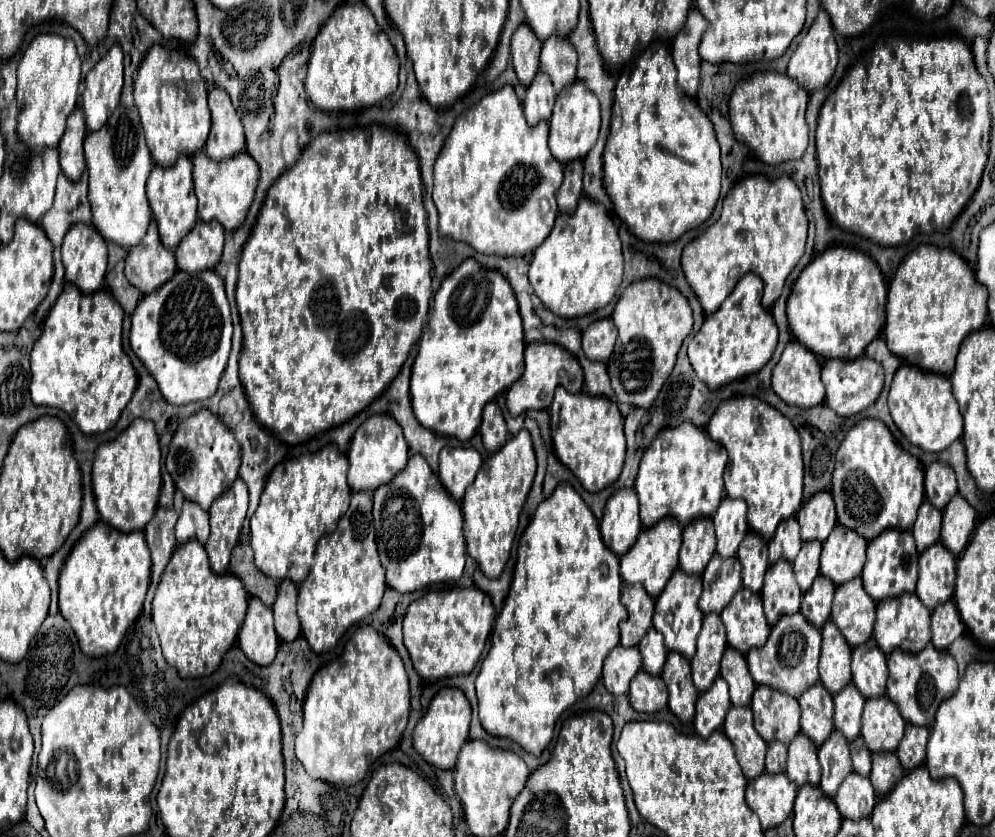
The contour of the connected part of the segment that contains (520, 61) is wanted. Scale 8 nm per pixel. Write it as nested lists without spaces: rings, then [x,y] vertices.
[[[521,24],[511,40],[511,62],[523,86],[529,86],[539,70],[539,52],[541,42],[529,28],[525,28],[525,24]]]

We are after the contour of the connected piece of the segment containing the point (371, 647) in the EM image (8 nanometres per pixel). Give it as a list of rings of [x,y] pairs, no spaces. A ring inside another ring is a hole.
[[[363,626],[353,634],[347,648],[349,652],[321,668],[315,674],[315,680],[311,680],[303,708],[303,728],[295,738],[295,754],[305,766],[307,774],[333,786],[353,786],[361,782],[371,764],[399,744],[411,708],[409,678],[403,668],[403,660],[387,638],[383,638],[371,626]]]

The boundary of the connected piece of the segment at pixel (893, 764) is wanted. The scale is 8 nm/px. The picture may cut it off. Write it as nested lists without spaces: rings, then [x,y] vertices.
[[[877,752],[873,754],[873,770],[871,770],[871,782],[877,794],[885,796],[891,792],[891,788],[903,778],[903,768],[899,764],[899,758],[891,752]]]

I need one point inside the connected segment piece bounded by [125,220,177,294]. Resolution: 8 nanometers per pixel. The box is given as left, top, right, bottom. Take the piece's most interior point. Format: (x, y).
(148, 266)

